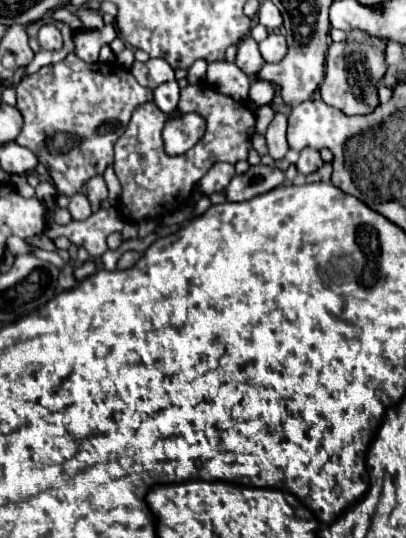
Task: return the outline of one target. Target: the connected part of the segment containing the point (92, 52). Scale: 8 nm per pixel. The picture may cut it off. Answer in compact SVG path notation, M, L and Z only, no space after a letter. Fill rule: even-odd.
M105 25L101 31L91 31L91 29L75 31L73 33L75 55L87 63L95 63L99 59L99 49L103 45L109 45L115 37L117 37L117 33L115 33L113 25Z

